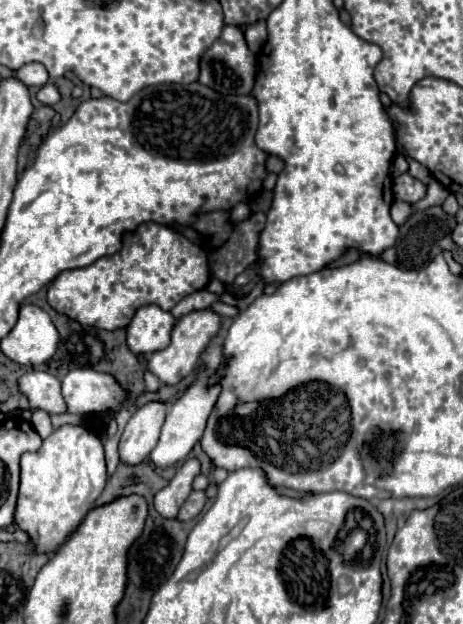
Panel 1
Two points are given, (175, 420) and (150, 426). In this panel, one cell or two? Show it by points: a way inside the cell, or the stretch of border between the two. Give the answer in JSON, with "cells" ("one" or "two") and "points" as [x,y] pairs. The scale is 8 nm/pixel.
{"cells":"two","points":[[147,461],[148,455],[150,455],[152,449],[156,447],[157,442],[159,441],[161,430],[164,426],[167,412],[169,411],[169,404]]}

